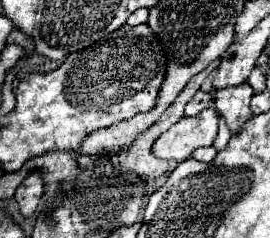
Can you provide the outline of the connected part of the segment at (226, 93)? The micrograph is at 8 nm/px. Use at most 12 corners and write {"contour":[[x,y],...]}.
{"contour":[[248,83],[220,89],[214,95],[216,109],[232,133],[240,133],[250,121]]}

